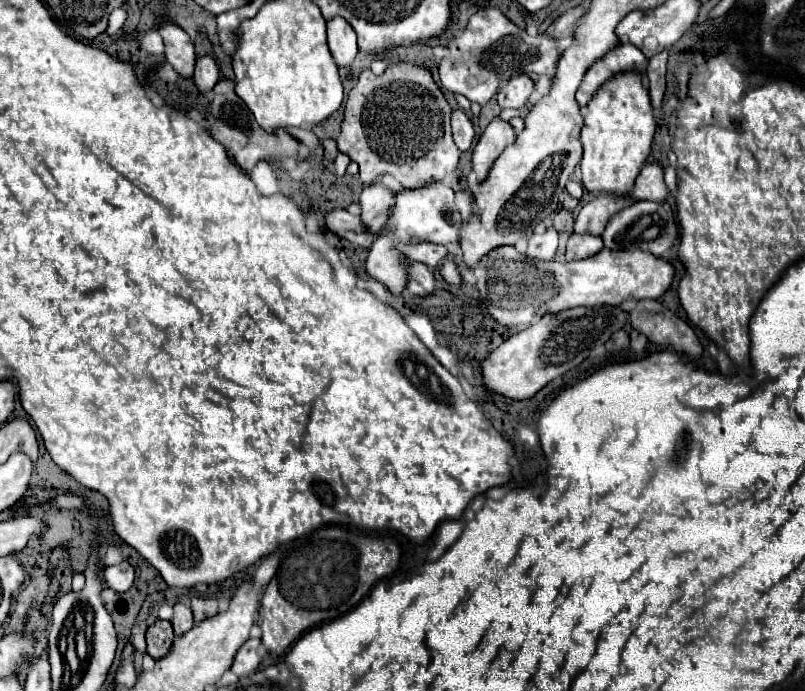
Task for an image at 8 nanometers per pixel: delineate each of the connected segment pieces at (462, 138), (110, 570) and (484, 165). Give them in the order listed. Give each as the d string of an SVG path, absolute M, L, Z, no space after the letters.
M457 109L451 115L451 125L453 125L453 139L459 151L469 151L473 145L473 137L475 137L473 123L469 121L469 117Z
M123 561L119 565L105 567L101 579L105 581L105 585L109 589L113 589L117 593L125 593L133 585L133 581L135 581L135 571L133 571L133 567L127 561Z
M495 117L487 129L483 131L479 143L473 149L473 171L479 181L483 181L489 173L489 167L499 157L499 153L515 141L515 131L509 121Z

